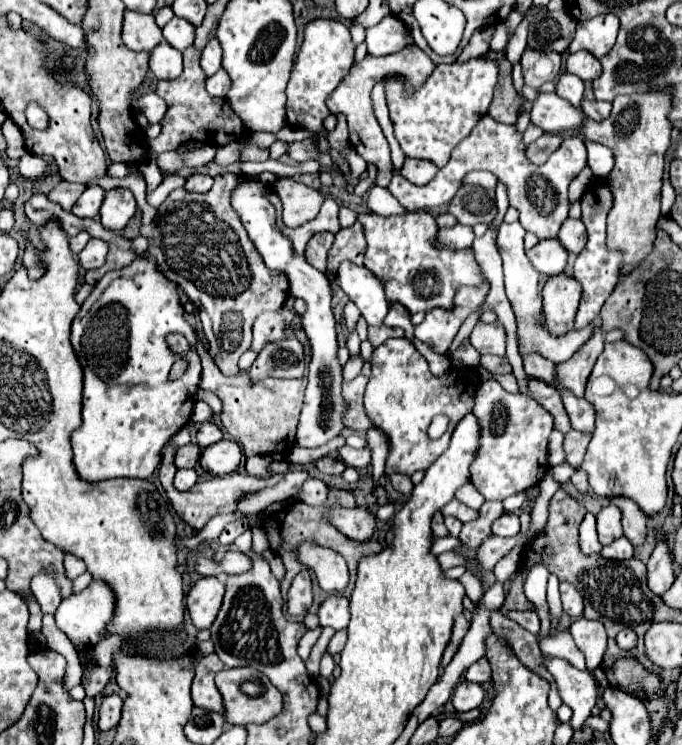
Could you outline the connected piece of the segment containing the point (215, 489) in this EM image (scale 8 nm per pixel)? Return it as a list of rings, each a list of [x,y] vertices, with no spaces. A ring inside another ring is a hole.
[[[168,441],[162,449],[160,483],[162,483],[162,487],[166,489],[166,495],[168,495],[168,499],[170,499],[170,503],[172,503],[172,507],[174,507],[176,515],[178,515],[184,523],[188,523],[194,531],[200,531],[214,515],[232,513],[232,511],[236,509],[236,503],[238,503],[238,499],[240,499],[242,495],[260,491],[260,489],[264,489],[264,487],[274,487],[274,485],[284,477],[284,475],[276,473],[276,475],[270,475],[270,477],[266,477],[266,479],[260,479],[260,477],[252,477],[252,475],[238,475],[238,473],[234,473],[234,475],[226,475],[226,477],[214,477],[214,479],[210,479],[210,481],[198,481],[190,491],[180,493],[180,491],[176,491],[176,487],[174,487],[173,484],[173,474],[177,471],[173,463],[176,450],[177,447],[172,441]]]

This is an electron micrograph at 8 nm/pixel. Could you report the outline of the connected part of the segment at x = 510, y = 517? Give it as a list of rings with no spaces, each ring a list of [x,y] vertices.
[[[504,513],[502,517],[498,517],[492,525],[492,533],[500,535],[500,537],[512,537],[520,533],[520,519],[518,513]]]

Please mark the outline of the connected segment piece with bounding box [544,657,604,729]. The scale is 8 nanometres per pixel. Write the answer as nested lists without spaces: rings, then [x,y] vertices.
[[[544,659],[544,665],[554,675],[562,701],[572,707],[574,715],[570,719],[572,727],[578,729],[584,725],[584,721],[590,717],[592,707],[602,699],[602,685],[596,681],[596,677],[590,671],[578,671],[564,659]]]

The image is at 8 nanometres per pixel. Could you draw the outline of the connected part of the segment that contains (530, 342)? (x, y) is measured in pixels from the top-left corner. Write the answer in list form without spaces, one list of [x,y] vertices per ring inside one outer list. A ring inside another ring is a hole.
[[[516,221],[516,223],[504,223],[500,225],[498,231],[498,251],[502,255],[504,261],[504,279],[506,279],[506,295],[512,303],[512,309],[516,313],[516,335],[518,335],[518,351],[522,357],[526,355],[542,355],[552,363],[562,363],[568,361],[578,347],[582,347],[594,333],[594,329],[598,327],[600,319],[594,319],[590,325],[586,325],[584,329],[572,331],[572,335],[564,335],[564,337],[550,337],[550,333],[544,329],[542,325],[542,295],[538,293],[538,271],[534,271],[532,263],[526,257],[524,251],[524,227]]]

